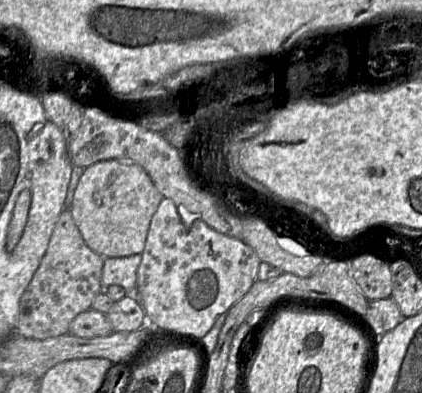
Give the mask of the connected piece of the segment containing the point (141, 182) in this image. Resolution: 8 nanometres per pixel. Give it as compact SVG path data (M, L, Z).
M103 160L85 168L74 192L71 214L86 244L104 257L141 254L150 221L164 197L138 164Z

